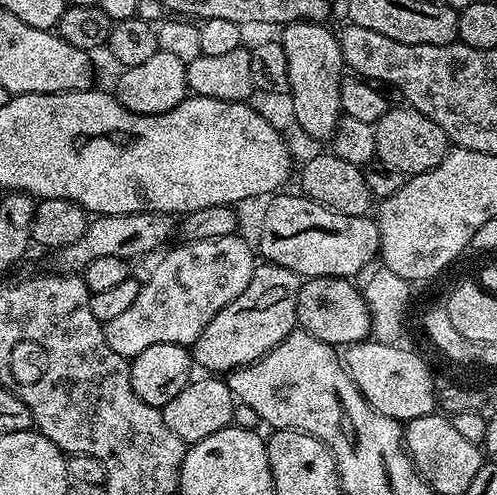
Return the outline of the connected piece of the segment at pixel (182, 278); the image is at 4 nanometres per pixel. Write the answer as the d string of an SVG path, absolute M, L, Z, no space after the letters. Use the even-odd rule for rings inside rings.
M235 234L217 240L197 240L172 245L162 255L155 271L140 285L137 300L121 316L104 325L109 348L125 359L136 358L153 344L181 344L194 347L205 324L232 302L253 280L257 254L245 239Z

